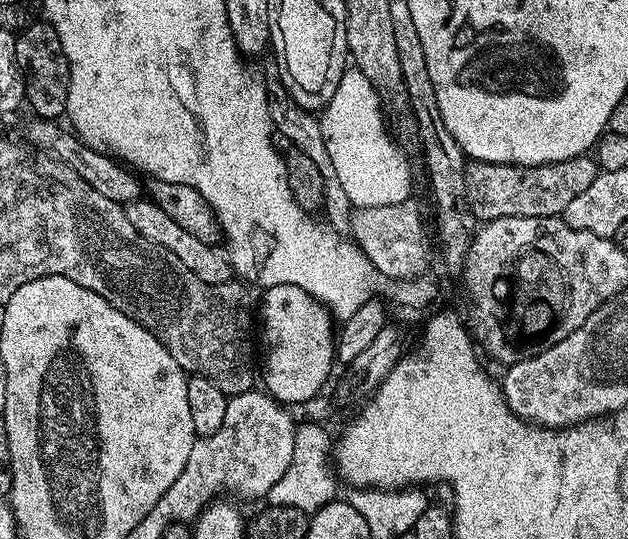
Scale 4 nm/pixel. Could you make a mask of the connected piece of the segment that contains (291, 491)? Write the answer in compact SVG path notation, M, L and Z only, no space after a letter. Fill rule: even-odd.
M301 422L296 425L295 450L291 450L291 466L287 466L283 478L279 478L279 482L271 486L267 497L270 505L291 506L300 512L312 514L330 504L338 495L338 481L331 467L331 436L329 440L329 432L325 426L321 422Z

